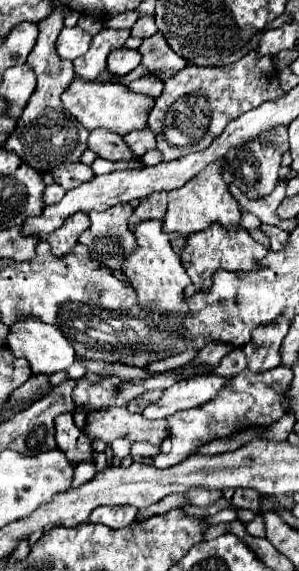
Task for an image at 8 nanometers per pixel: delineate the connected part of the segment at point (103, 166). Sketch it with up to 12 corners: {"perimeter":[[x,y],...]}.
{"perimeter":[[98,158],[92,164],[96,174],[110,174],[126,168],[140,168],[132,162],[110,162]]}

